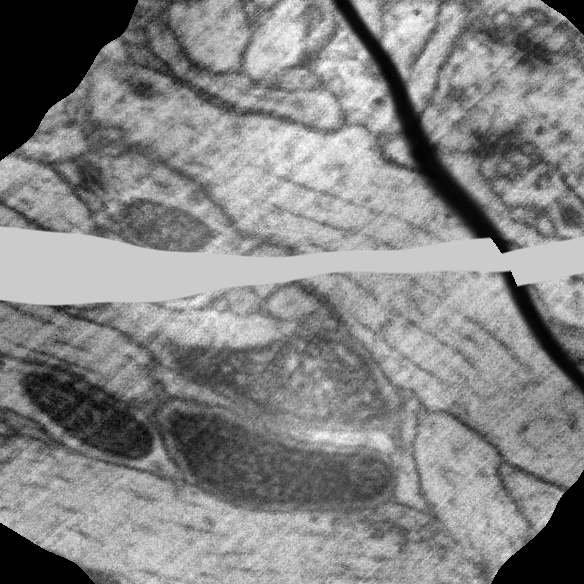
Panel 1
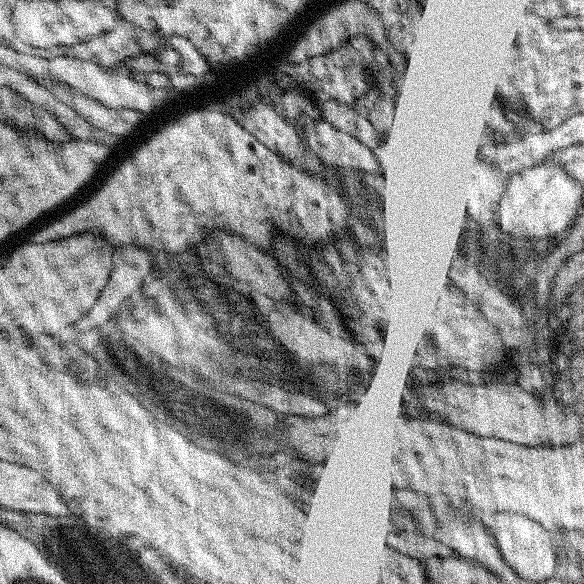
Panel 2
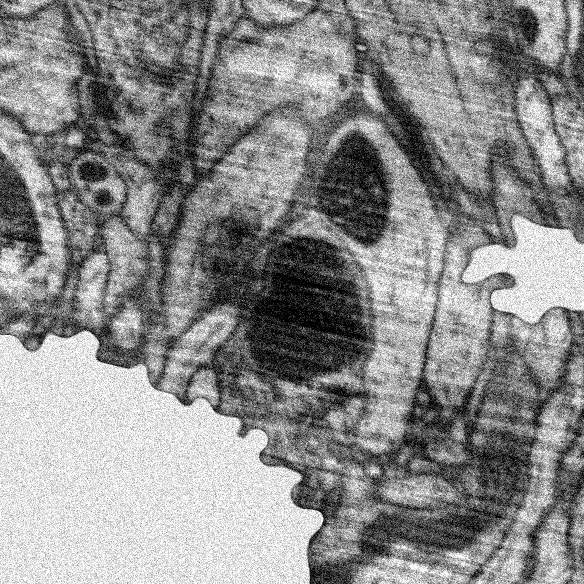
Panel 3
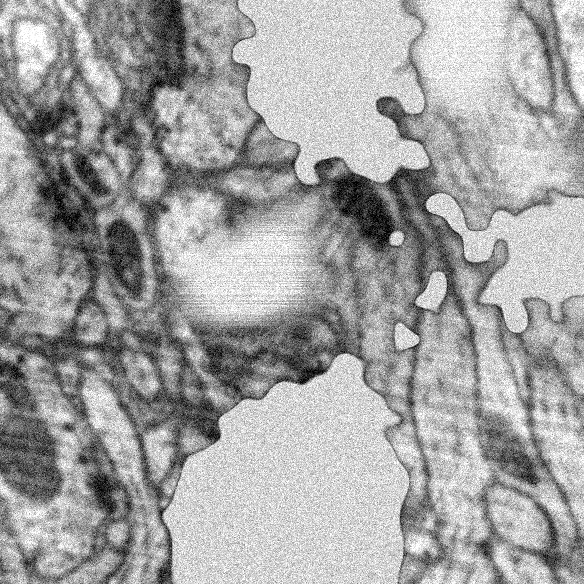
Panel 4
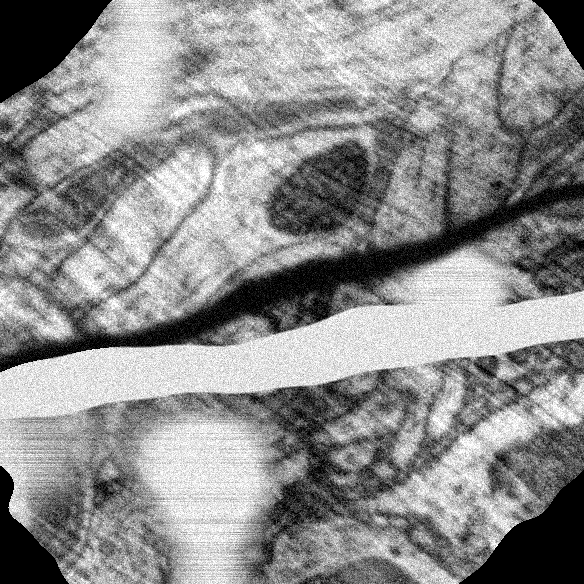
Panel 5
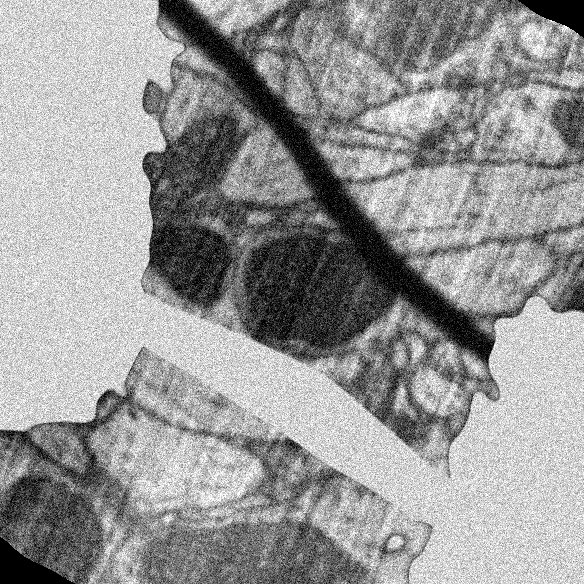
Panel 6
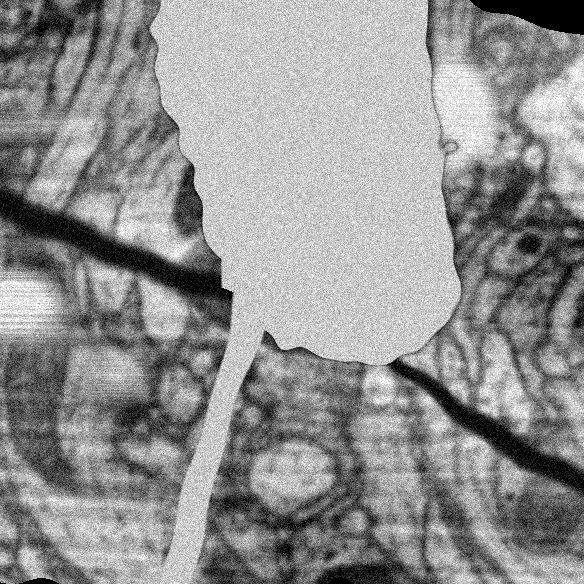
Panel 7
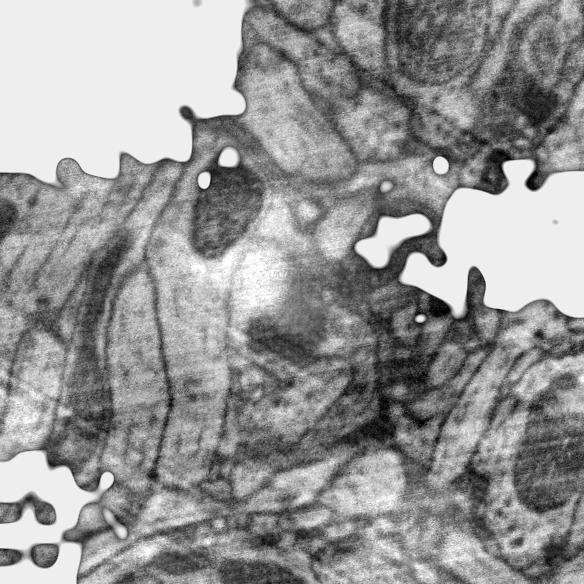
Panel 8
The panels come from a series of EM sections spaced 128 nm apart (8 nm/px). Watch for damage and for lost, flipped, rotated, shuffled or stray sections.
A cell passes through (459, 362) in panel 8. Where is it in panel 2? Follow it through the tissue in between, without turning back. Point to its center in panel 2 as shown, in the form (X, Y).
(344, 118)

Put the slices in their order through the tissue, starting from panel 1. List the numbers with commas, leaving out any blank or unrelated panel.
1, 2, 4, 8, 5, 3, 7, 6

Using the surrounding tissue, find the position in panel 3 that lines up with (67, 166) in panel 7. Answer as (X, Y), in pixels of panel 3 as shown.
(513, 188)

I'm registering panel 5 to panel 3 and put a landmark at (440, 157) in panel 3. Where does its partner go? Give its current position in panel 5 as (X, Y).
(294, 91)

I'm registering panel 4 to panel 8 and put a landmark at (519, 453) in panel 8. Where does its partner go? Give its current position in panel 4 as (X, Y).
(64, 453)

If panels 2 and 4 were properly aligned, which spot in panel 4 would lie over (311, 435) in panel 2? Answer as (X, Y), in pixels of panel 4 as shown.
(444, 348)

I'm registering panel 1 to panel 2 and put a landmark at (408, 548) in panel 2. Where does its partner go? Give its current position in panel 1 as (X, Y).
(75, 446)

